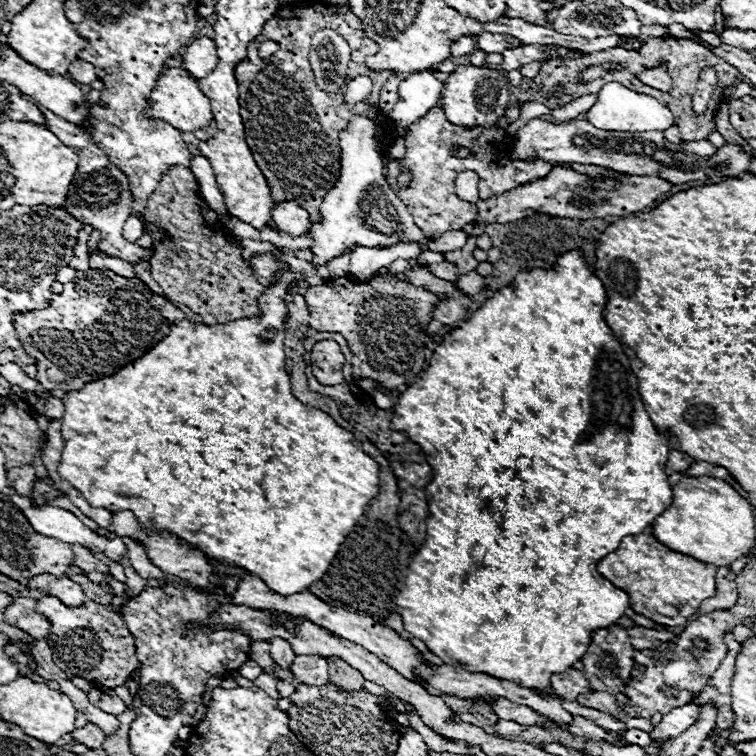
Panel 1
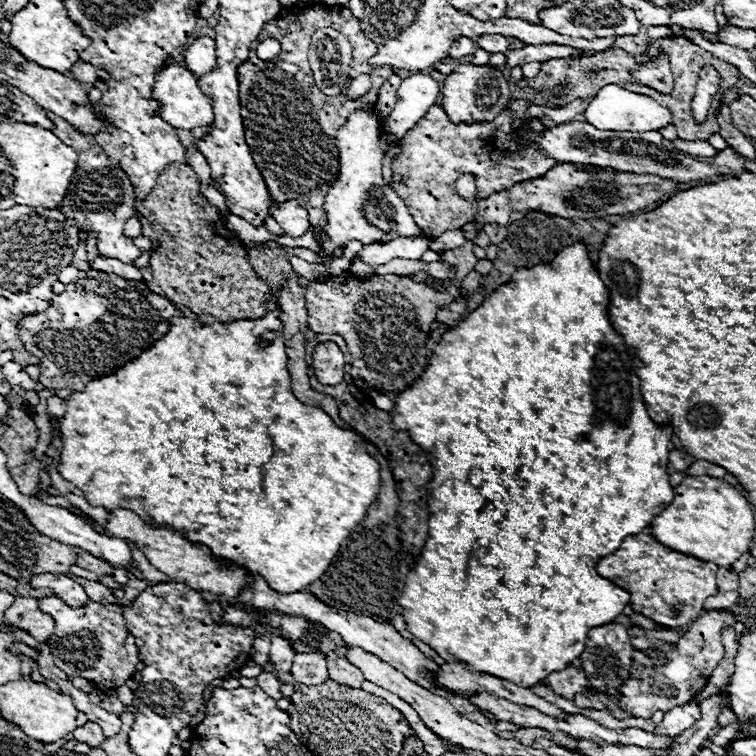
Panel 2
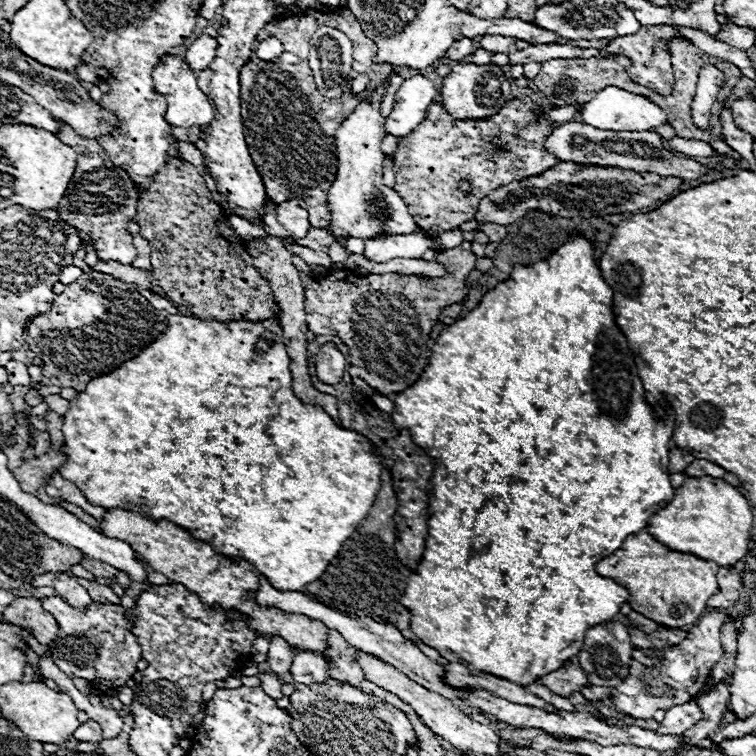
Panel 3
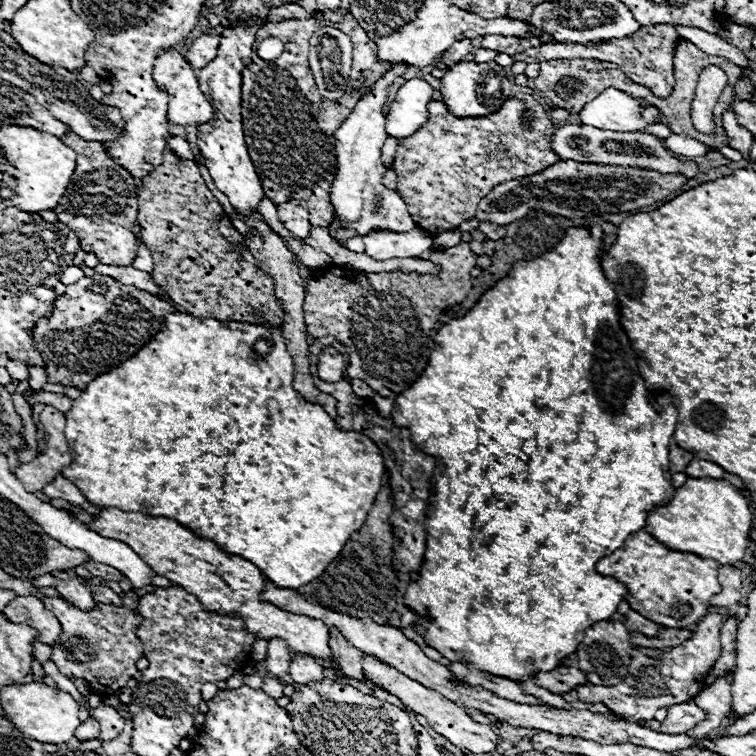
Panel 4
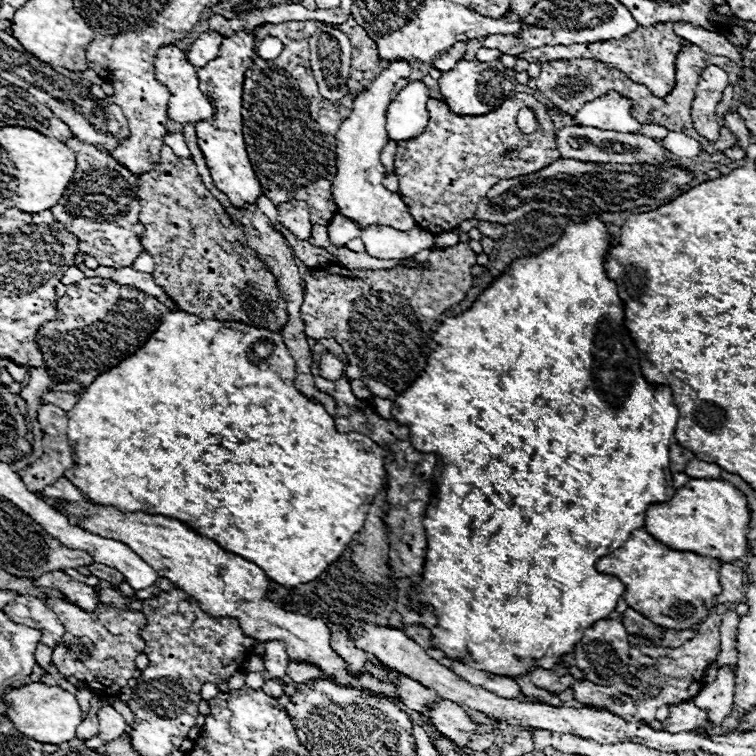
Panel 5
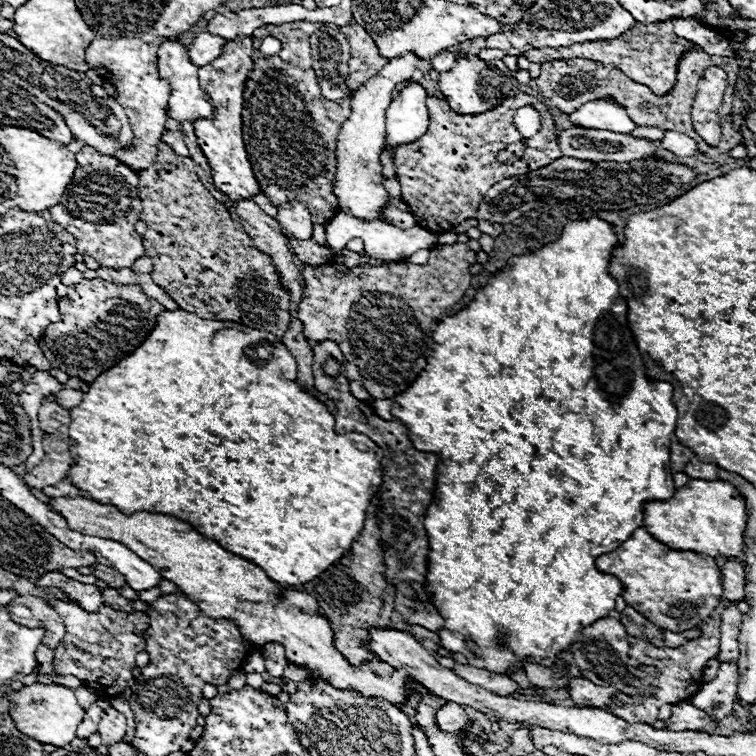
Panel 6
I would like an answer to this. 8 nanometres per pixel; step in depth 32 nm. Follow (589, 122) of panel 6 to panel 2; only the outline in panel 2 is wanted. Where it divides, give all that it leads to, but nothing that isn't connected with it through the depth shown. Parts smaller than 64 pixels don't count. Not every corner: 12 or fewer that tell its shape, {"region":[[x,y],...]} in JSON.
{"region":[[604,86],[584,112],[600,130],[644,132],[672,124],[668,108]]}

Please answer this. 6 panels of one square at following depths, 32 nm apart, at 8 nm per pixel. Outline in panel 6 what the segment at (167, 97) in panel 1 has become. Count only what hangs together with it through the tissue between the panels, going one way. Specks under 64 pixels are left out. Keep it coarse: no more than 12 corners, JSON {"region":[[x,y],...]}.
{"region":[[180,42],[158,50],[158,74],[170,86],[168,116],[212,118],[198,68]]}

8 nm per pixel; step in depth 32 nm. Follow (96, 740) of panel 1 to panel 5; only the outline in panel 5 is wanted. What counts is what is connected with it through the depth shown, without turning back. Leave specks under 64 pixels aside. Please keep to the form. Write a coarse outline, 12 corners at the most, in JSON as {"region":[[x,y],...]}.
{"region":[[98,706],[90,708],[78,726],[76,738],[88,740],[98,734]]}

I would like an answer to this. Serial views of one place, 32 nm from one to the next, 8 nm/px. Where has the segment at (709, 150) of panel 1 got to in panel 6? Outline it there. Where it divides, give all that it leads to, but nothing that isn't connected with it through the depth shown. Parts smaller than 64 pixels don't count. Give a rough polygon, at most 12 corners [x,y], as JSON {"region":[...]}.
{"region":[[668,130],[662,148],[676,156],[696,156],[696,140]]}

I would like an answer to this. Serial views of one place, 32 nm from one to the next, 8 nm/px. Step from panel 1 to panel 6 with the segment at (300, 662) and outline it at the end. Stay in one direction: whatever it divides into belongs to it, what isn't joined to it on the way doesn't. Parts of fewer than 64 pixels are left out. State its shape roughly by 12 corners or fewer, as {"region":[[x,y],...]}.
{"region":[[288,666],[284,676],[294,682],[304,682],[316,678],[312,670],[302,666]]}

